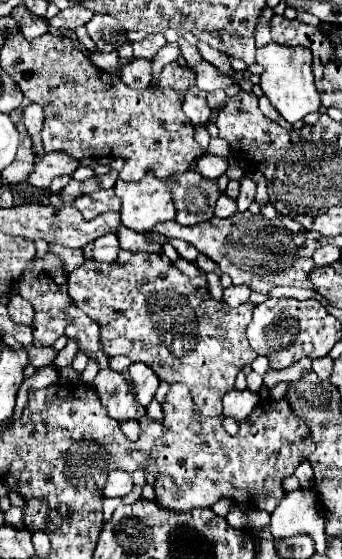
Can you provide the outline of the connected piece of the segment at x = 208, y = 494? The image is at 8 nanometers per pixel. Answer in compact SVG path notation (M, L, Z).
M169 384L169 392L161 402L163 408L163 434L151 448L151 458L157 464L155 500L161 508L173 508L177 512L189 512L193 508L211 508L217 500L229 498L249 510L273 512L281 502L281 482L295 472L295 468L313 452L315 444L303 416L297 416L287 400L261 400L253 412L241 422L239 432L229 436L219 418L197 418L193 412L193 398L185 384Z

